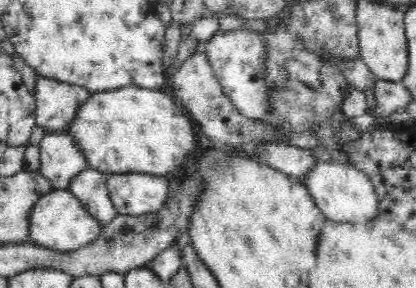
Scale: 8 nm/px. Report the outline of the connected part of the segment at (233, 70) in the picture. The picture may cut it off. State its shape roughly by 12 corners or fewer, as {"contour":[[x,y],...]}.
{"contour":[[218,31],[205,55],[243,117],[267,115],[263,43]]}

